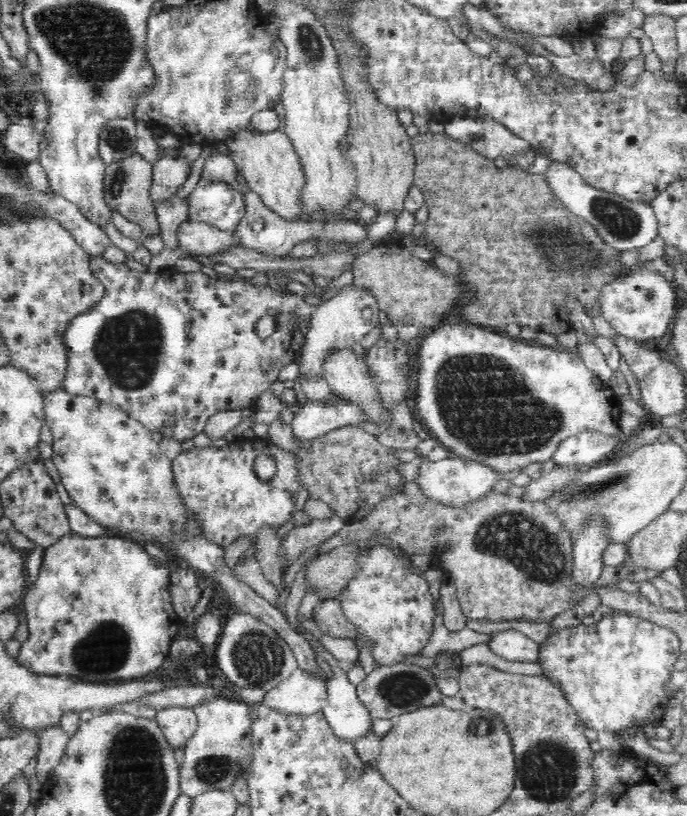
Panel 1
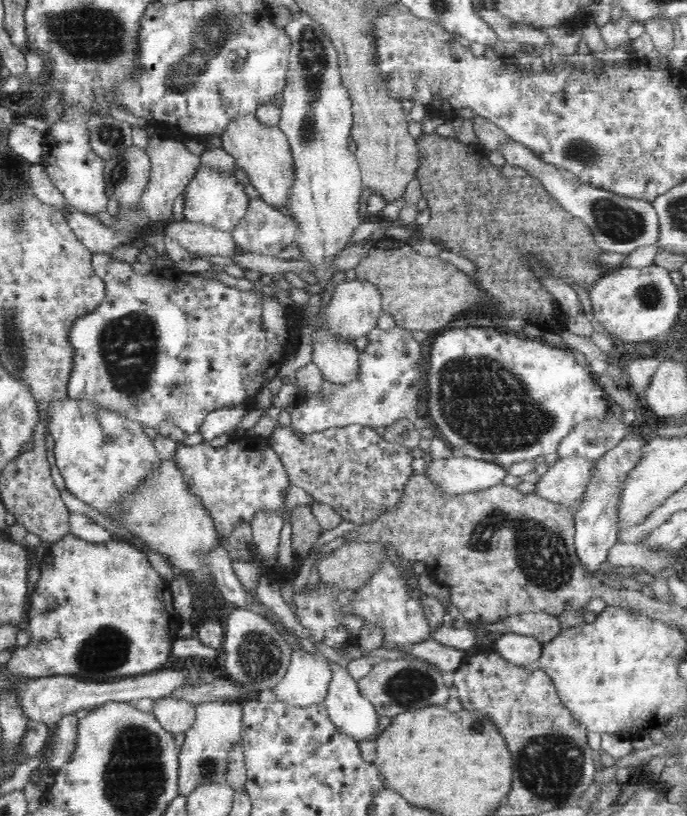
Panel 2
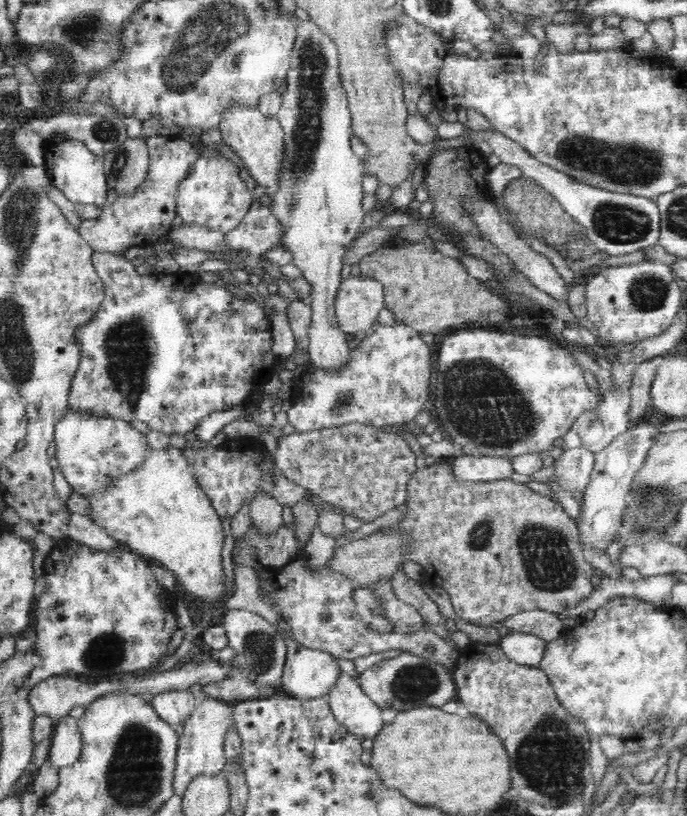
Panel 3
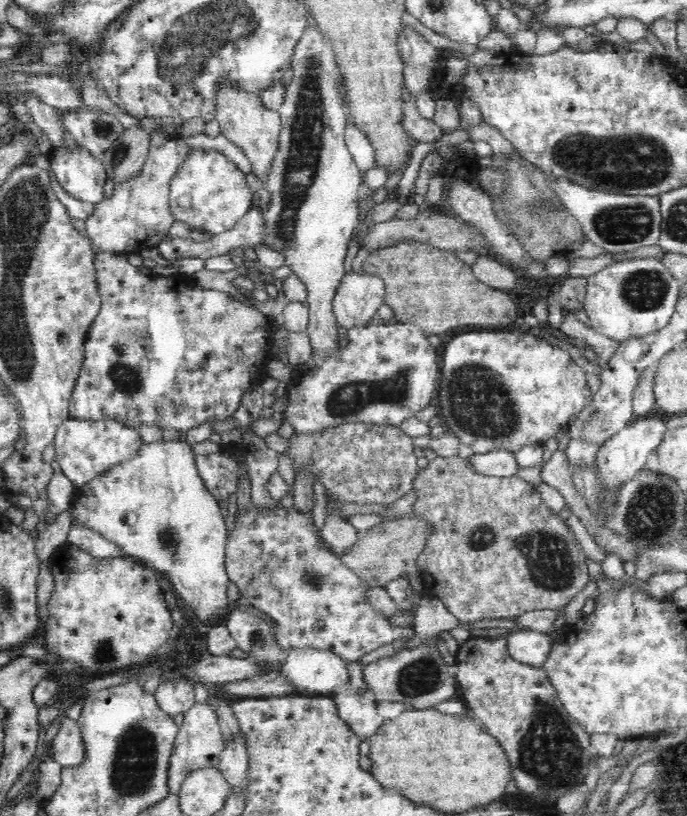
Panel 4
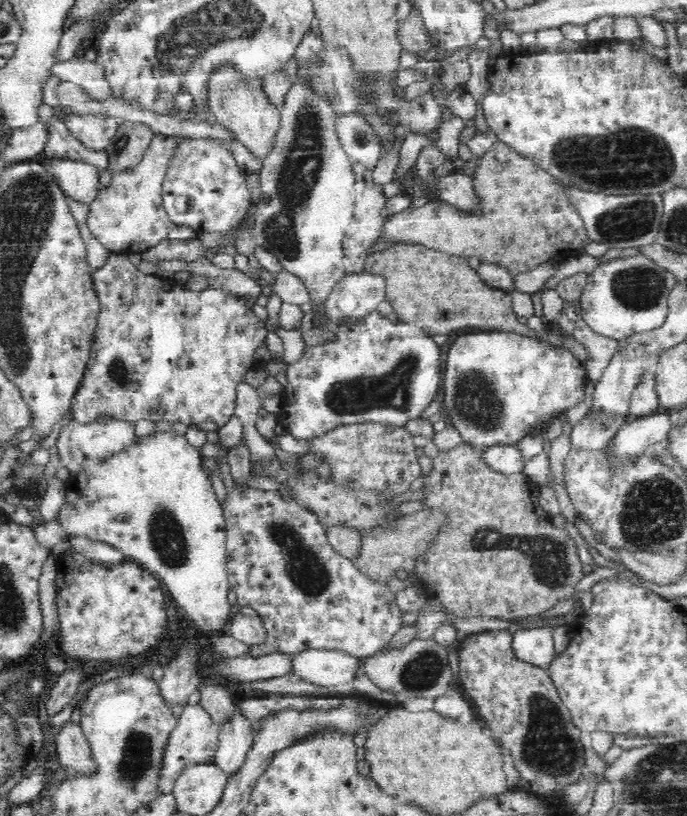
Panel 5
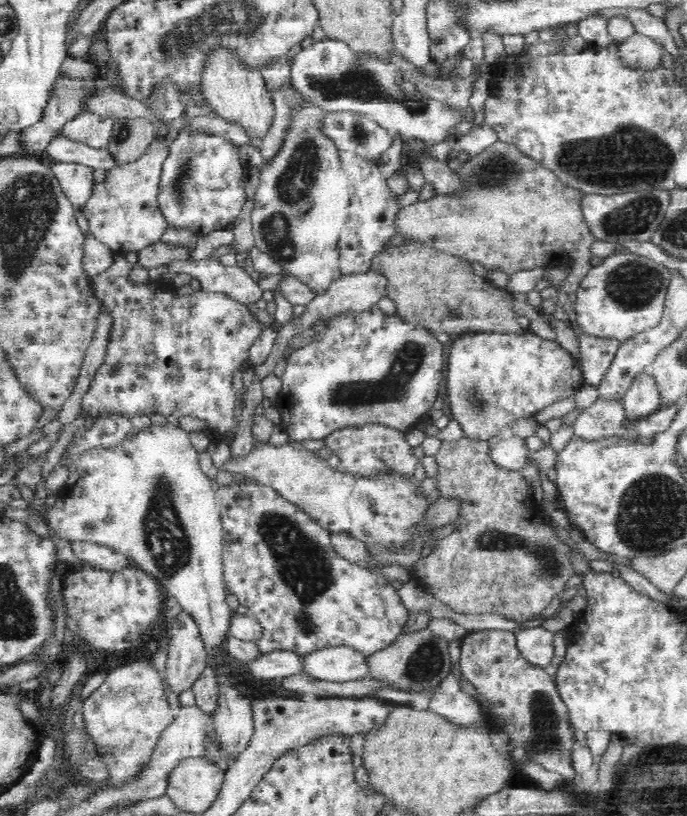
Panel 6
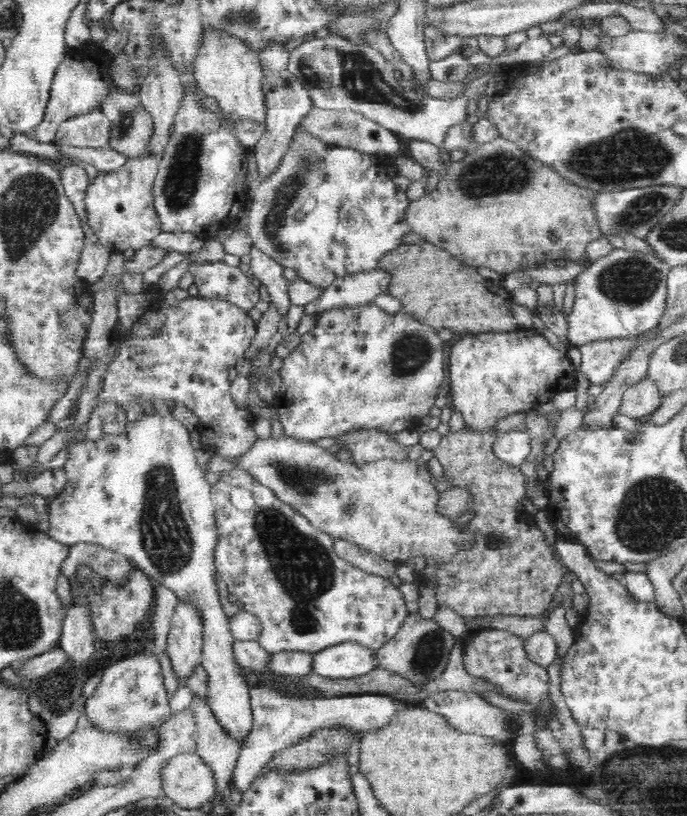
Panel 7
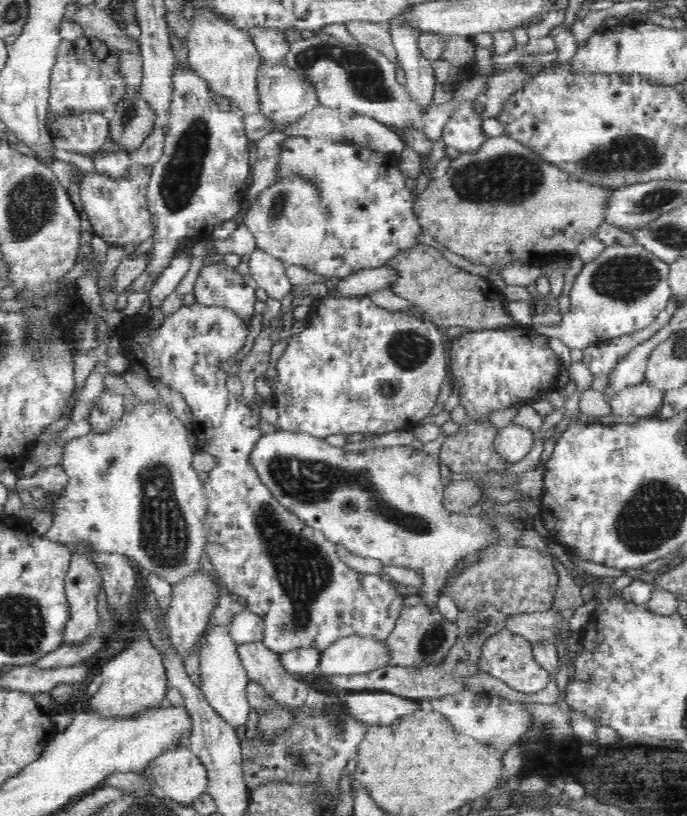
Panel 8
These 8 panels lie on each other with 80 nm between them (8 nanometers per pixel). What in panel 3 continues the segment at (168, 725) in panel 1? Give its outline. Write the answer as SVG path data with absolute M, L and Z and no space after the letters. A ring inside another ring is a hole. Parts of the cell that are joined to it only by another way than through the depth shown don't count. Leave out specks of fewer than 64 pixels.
M189 689L165 690L153 696L152 704L156 713L175 727L184 724L198 704L199 701L194 695Z

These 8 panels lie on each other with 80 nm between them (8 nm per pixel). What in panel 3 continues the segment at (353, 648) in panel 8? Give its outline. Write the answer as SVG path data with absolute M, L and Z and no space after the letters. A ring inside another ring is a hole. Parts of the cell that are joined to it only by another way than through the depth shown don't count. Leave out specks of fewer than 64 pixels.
M284 640L284 643L286 643L287 650L286 662L281 676L281 690L284 690L287 696L304 700L327 698L343 672L336 657L324 651L302 647L296 642Z

